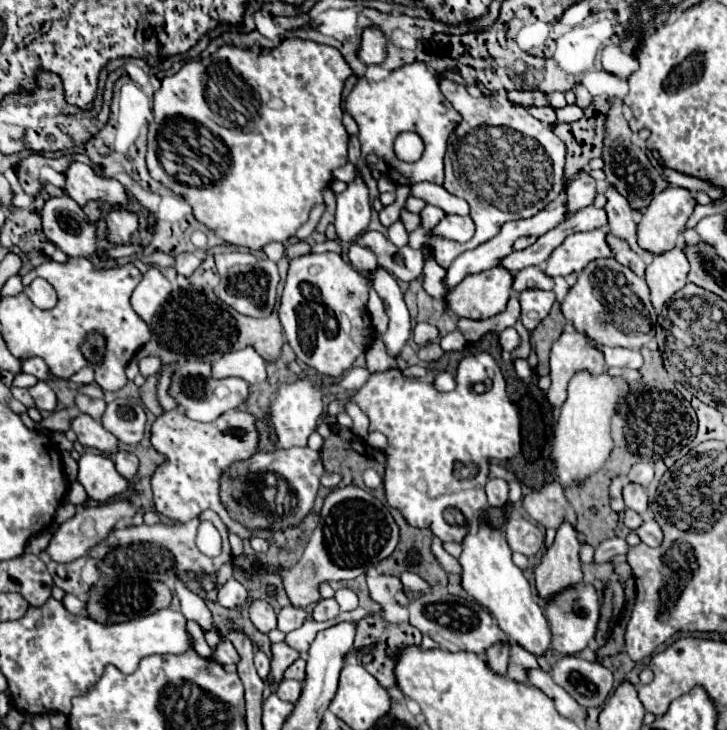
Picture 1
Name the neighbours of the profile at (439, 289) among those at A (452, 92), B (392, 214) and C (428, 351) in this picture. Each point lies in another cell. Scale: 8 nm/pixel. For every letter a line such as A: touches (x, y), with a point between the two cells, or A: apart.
A: touches (433, 256)
B: apart
C: apart

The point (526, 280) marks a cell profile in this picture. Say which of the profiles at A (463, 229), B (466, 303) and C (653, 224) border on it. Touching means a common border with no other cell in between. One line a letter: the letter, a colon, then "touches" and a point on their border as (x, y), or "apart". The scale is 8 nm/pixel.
A: apart
B: touches (512, 283)
C: apart

